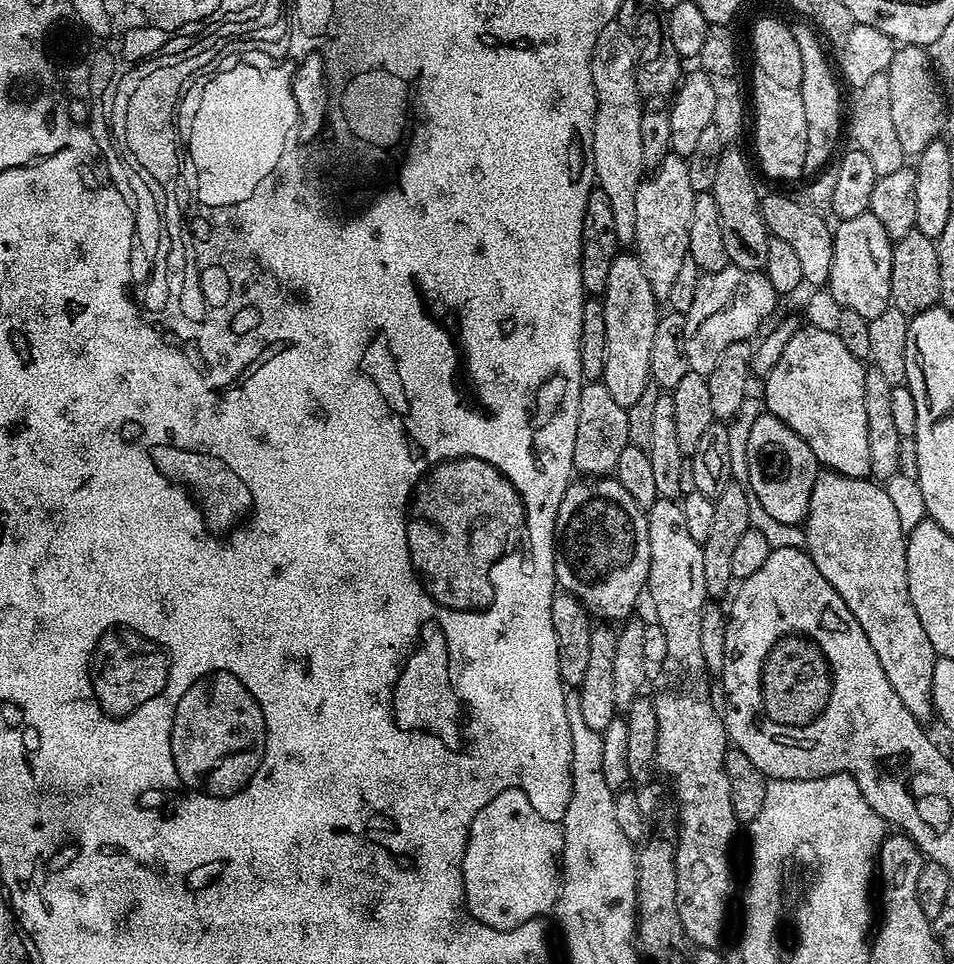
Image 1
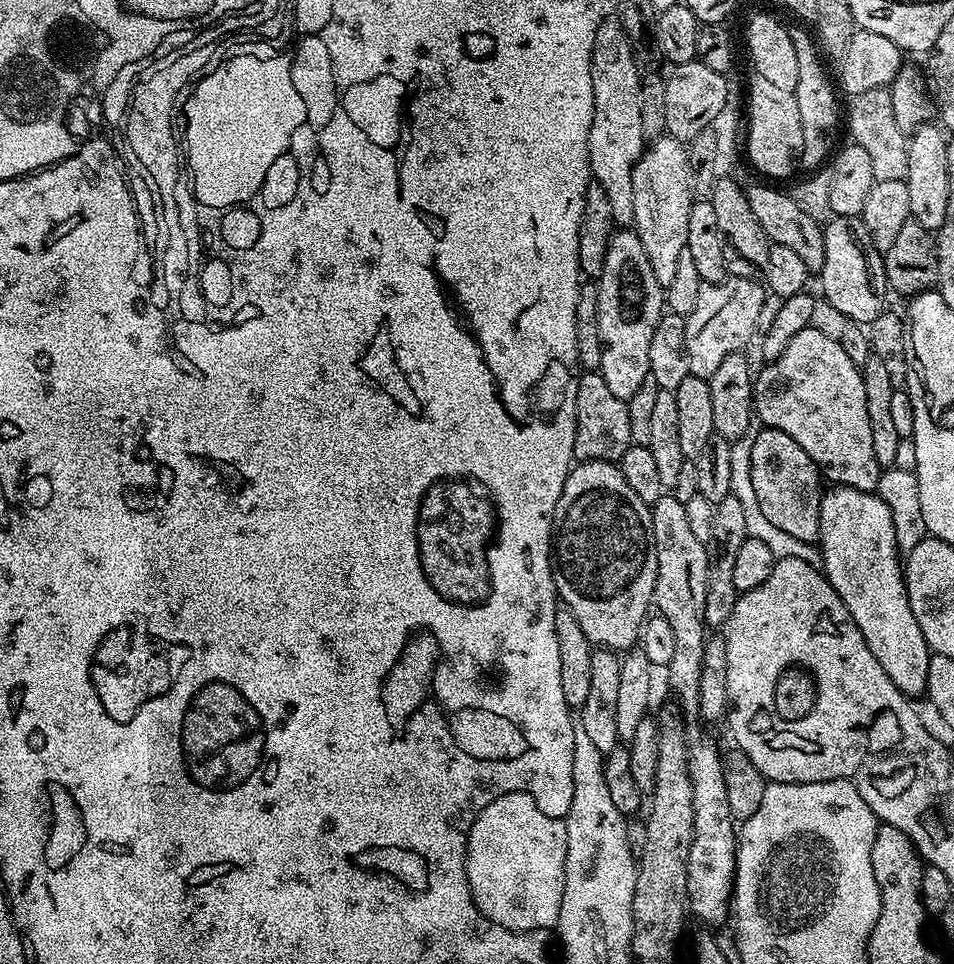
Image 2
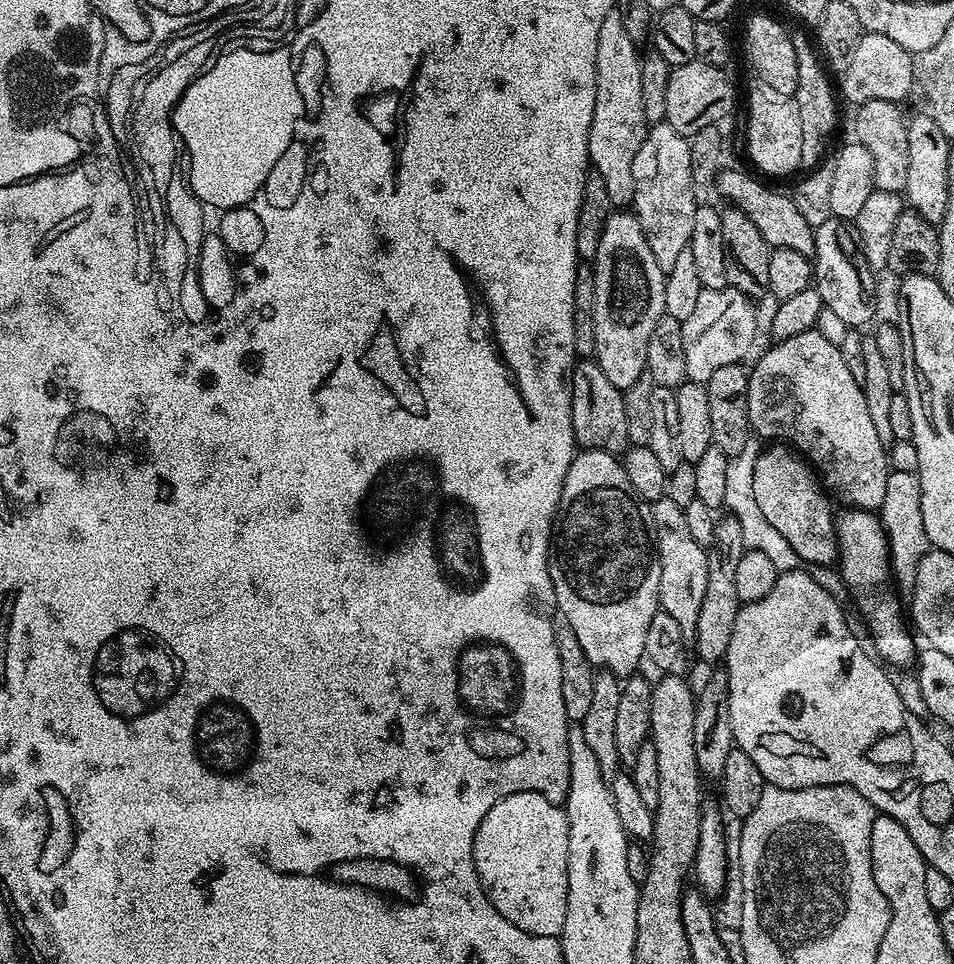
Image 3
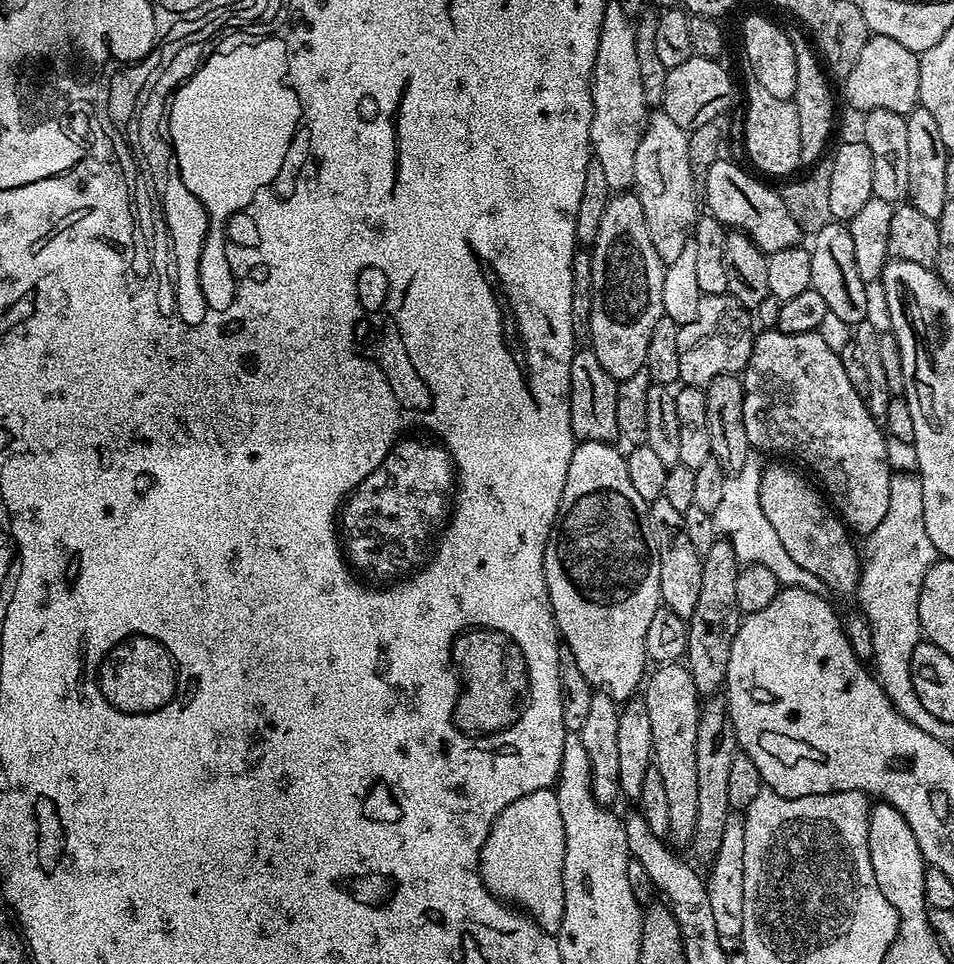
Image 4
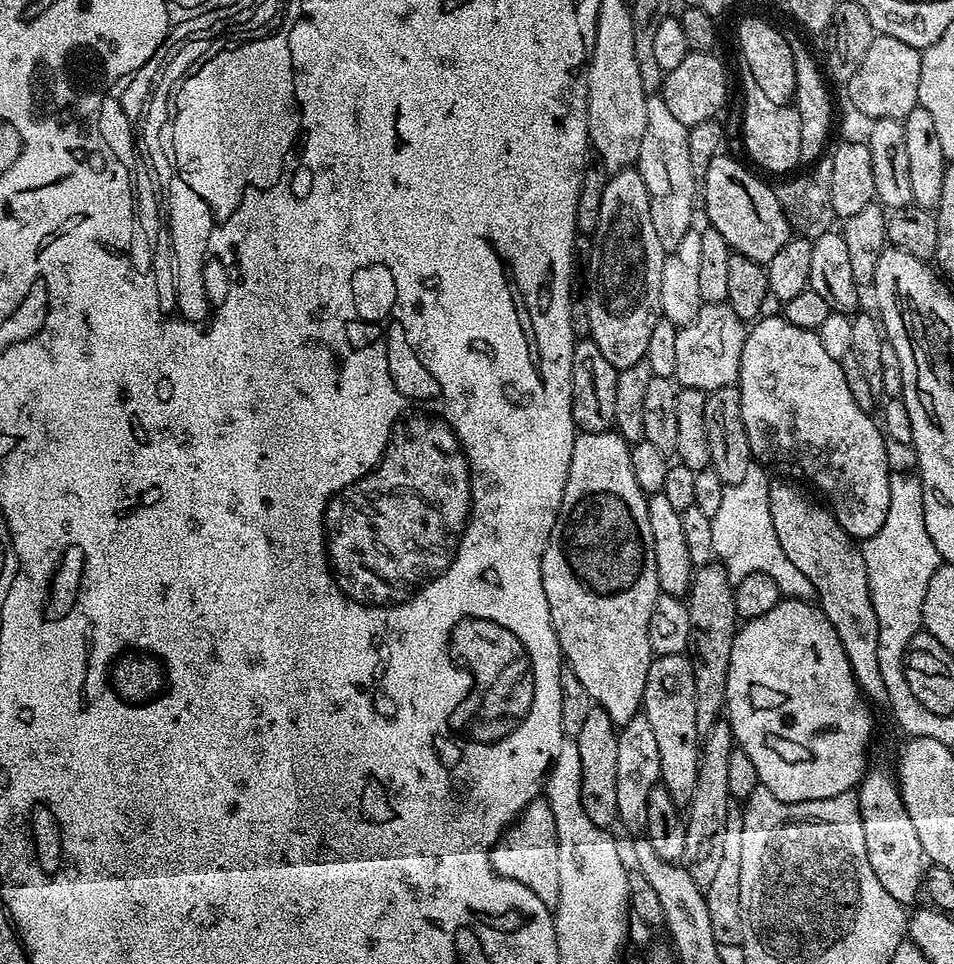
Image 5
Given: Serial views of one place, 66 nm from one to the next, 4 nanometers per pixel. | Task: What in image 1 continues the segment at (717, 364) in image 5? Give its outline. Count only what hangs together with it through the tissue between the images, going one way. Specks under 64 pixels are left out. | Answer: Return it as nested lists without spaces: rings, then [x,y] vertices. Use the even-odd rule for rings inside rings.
[[[729,266],[701,275],[698,288],[694,290],[694,302],[686,313],[686,362],[690,372],[708,377],[714,370],[714,362],[722,358],[726,346],[734,342],[751,341],[752,335],[761,331],[761,325],[776,308],[778,294],[765,278],[763,271],[751,272],[745,268]]]

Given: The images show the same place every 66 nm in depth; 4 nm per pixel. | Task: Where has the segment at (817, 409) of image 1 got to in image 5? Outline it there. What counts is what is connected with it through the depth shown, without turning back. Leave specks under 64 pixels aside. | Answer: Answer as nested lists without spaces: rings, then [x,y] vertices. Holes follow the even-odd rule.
[[[780,314],[767,316],[748,328],[738,381],[742,426],[746,426],[753,461],[772,470],[781,468],[796,476],[804,475],[825,496],[823,499],[842,530],[857,542],[868,540],[882,530],[886,510],[890,510],[890,469],[881,425],[877,421],[875,424],[873,417],[854,402],[840,362],[826,354],[816,332],[802,330],[802,326],[794,326]]]

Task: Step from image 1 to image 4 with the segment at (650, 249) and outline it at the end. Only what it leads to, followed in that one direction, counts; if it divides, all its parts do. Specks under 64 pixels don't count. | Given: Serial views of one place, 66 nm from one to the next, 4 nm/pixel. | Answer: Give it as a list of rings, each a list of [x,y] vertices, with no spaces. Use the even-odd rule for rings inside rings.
[[[656,110],[648,117],[648,125],[642,134],[638,154],[634,158],[635,191],[642,202],[642,214],[646,214],[646,230],[650,230],[650,242],[658,250],[658,258],[666,266],[680,257],[686,242],[696,229],[698,211],[698,181],[690,170],[688,132],[671,120],[670,114]]]

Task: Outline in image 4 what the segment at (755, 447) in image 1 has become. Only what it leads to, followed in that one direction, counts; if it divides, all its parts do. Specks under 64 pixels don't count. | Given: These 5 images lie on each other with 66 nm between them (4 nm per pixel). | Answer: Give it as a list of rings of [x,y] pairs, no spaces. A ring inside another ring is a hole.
[[[769,463],[765,467],[758,497],[762,512],[767,521],[774,526],[783,549],[790,554],[790,558],[794,558],[794,562],[798,562],[798,566],[802,566],[802,570],[814,574],[814,578],[822,578],[829,593],[855,593],[860,584],[862,556],[857,545],[856,548],[852,545],[853,537],[849,529],[826,503],[821,489],[803,471],[795,472],[784,465],[787,463],[776,463],[780,464]]]

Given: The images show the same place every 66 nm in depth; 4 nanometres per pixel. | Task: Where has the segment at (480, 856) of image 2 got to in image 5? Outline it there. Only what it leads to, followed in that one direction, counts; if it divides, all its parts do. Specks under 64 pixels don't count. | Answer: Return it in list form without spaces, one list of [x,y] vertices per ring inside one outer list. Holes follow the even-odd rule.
[[[547,799],[533,800],[511,827],[505,829],[504,835],[492,848],[491,864],[500,876],[529,886],[549,906],[558,902],[558,830],[554,826],[554,810],[550,810]]]

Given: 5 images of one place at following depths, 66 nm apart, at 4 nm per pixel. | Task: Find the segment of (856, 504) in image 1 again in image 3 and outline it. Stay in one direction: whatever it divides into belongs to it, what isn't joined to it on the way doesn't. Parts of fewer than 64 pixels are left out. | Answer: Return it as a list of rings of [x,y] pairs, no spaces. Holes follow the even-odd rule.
[[[845,507],[843,511],[841,516],[839,513],[835,517],[840,576],[844,579],[845,586],[856,595],[861,610],[868,615],[868,632],[873,636],[871,647],[875,655],[885,665],[894,664],[895,669],[911,669],[918,660],[917,637],[906,619],[905,609],[904,612],[900,609],[899,598],[890,592],[884,592],[884,586],[888,580],[890,582],[892,559],[888,553],[888,539],[884,527],[880,525],[879,515],[872,510],[849,507]]]

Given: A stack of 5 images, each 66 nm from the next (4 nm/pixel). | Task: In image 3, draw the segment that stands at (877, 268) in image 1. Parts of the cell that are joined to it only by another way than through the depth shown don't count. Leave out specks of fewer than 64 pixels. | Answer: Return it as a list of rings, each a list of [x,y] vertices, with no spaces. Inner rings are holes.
[[[833,218],[822,222],[822,226],[814,231],[814,286],[824,307],[834,310],[834,314],[838,314],[838,318],[842,318],[842,322],[846,322],[849,329],[860,330],[863,329],[863,324],[871,325],[872,315],[876,312],[877,277],[866,262],[855,223]]]

